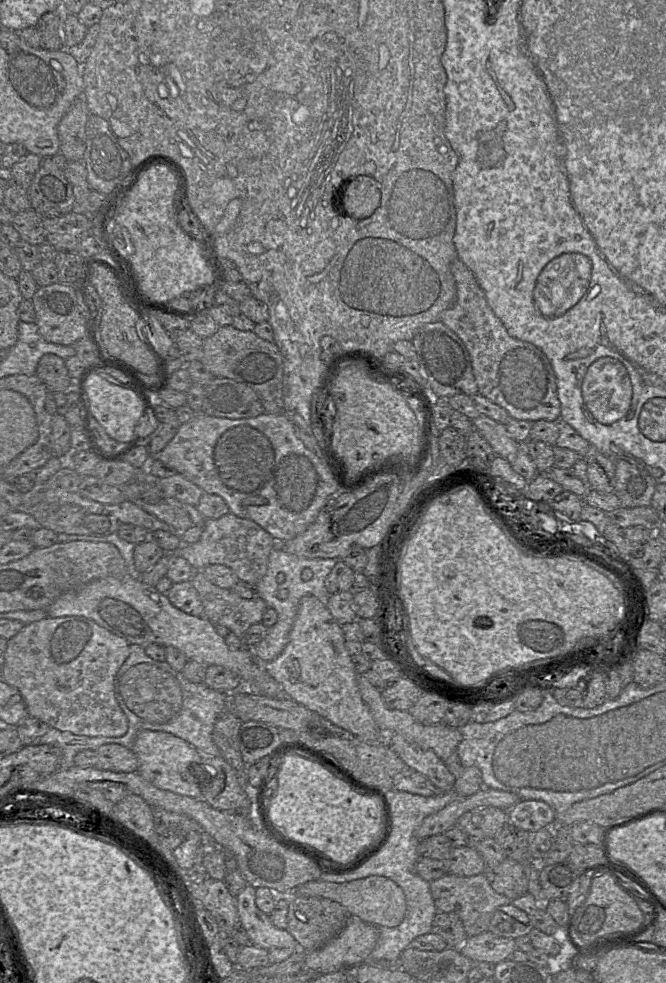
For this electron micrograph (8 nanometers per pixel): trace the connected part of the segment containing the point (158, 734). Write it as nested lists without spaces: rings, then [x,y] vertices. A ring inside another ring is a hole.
[[[140,731],[132,751],[138,759],[137,772],[148,782],[162,790],[191,798],[202,798],[202,787],[196,785],[196,769],[203,755],[181,738],[162,731]]]

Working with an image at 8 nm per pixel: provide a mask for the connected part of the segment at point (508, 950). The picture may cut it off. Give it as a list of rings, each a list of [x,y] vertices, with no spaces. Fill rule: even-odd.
[[[486,931],[475,936],[467,936],[458,949],[473,963],[497,964],[510,959],[517,946],[515,939],[500,937]]]

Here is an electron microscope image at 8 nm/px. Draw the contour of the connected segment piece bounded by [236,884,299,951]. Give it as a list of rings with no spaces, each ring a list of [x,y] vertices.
[[[247,885],[236,896],[237,911],[242,927],[246,930],[251,943],[270,950],[271,948],[285,948],[298,950],[298,944],[287,929],[279,929],[271,922],[269,915],[261,911],[255,901],[255,890]]]

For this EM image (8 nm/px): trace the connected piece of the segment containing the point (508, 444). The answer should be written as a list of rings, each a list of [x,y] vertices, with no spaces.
[[[485,415],[472,420],[474,429],[491,445],[495,455],[503,458],[513,457],[521,447],[521,443],[512,439],[503,424]]]

